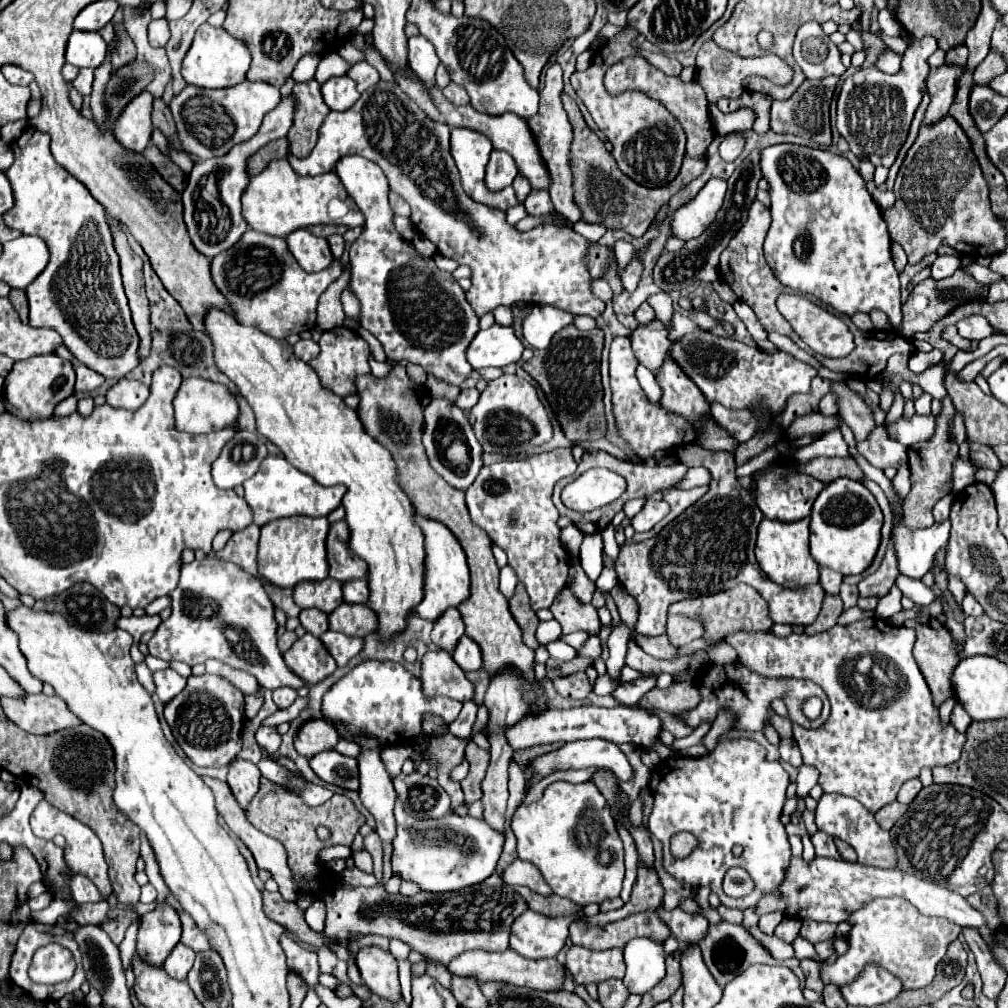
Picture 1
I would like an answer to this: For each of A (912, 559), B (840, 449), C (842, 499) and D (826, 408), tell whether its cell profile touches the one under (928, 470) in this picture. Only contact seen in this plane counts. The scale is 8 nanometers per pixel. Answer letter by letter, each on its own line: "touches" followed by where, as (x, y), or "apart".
A: touches (909, 527)
B: apart
C: apart
D: apart

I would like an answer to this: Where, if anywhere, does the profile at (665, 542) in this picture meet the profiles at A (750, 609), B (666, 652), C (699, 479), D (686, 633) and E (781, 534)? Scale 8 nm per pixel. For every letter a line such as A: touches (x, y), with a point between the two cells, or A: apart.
A: touches (729, 589)
B: touches (641, 634)
C: touches (706, 469)
D: touches (665, 623)
E: touches (766, 574)

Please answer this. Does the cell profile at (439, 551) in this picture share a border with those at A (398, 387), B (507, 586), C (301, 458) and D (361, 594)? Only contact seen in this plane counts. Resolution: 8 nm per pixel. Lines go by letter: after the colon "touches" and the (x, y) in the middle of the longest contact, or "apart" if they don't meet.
A: touches (460, 545)
B: apart
C: touches (423, 559)
D: apart

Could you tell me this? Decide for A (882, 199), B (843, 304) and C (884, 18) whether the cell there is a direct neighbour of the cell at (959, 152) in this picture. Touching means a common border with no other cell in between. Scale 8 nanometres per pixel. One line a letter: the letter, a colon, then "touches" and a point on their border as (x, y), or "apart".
A: touches (894, 201)
B: touches (886, 225)
C: apart

